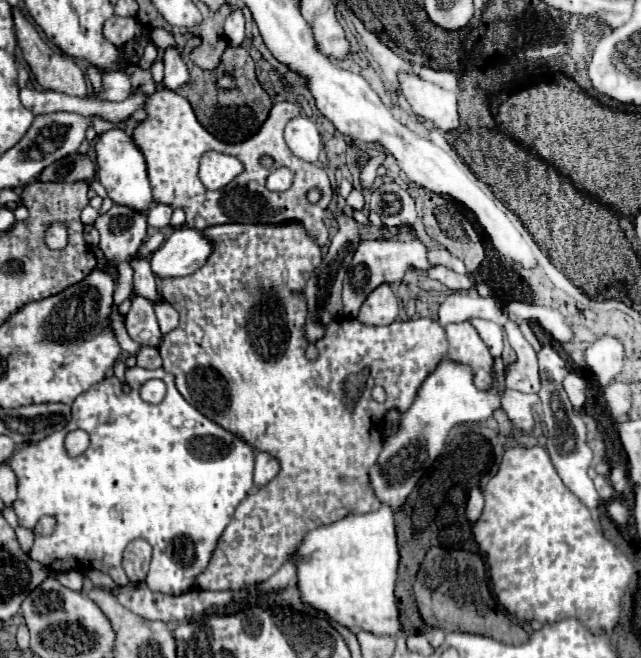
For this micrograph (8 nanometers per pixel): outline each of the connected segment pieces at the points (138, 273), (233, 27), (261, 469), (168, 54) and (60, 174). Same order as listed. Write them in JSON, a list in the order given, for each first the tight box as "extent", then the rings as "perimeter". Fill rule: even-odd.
[{"extent":[130,256,162,304],"perimeter":[[[136,256],[132,258],[130,264],[134,268],[134,292],[140,292],[140,296],[150,300],[152,304],[156,304],[156,300],[162,300],[162,294],[156,288],[156,280],[154,280],[150,262]]]},{"extent":[224,10,244,46],"perimeter":[[[232,10],[232,14],[226,18],[224,34],[230,42],[230,46],[240,46],[244,40],[244,14],[242,10]]]},{"extent":[254,452,280,488],"perimeter":[[[258,452],[254,460],[254,484],[258,488],[266,486],[278,474],[278,470],[280,470],[280,464],[274,458],[270,458],[266,452]]]},{"extent":[162,46,188,90],"perimeter":[[[170,46],[162,50],[162,60],[164,60],[164,86],[170,90],[178,90],[188,82],[188,68],[184,60],[180,58],[180,52]]]},{"extent":[40,152,96,182],"perimeter":[[[76,152],[44,168],[40,180],[42,182],[78,182],[78,180],[90,182],[94,176],[96,176],[96,166],[90,160],[90,156]]]}]

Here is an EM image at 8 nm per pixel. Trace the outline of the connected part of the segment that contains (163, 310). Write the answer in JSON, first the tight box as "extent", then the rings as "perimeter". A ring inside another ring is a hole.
{"extent":[156,300,178,334],"perimeter":[[[162,300],[160,304],[156,304],[156,316],[158,316],[158,324],[160,324],[160,330],[164,334],[168,334],[170,330],[174,330],[178,326],[178,312],[166,302]]]}

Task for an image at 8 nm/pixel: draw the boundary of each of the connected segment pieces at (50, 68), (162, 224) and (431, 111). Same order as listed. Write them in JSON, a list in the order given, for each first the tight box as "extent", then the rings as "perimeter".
[{"extent":[12,6,88,98],"perimeter":[[[18,6],[12,8],[12,14],[14,14],[14,30],[16,30],[16,42],[18,46],[22,48],[22,54],[24,54],[24,60],[28,62],[30,70],[34,70],[34,76],[38,80],[38,84],[42,88],[48,88],[48,90],[56,90],[56,92],[64,92],[68,96],[78,96],[78,98],[86,98],[88,94],[88,88],[86,88],[86,82],[84,82],[84,74],[82,70],[78,68],[78,64],[66,56],[66,54],[60,54],[56,52],[54,48],[50,48],[40,36],[38,36],[38,30],[34,24],[30,24],[22,10]]]},{"extent":[148,204,172,228],"perimeter":[[[156,204],[154,208],[150,208],[150,212],[148,212],[148,224],[152,226],[152,228],[166,228],[168,226],[168,222],[170,222],[170,216],[172,216],[172,206],[168,206],[168,204]]]},{"extent":[400,72,460,132],"perimeter":[[[404,72],[400,74],[400,88],[410,100],[412,110],[422,118],[432,120],[436,128],[448,132],[460,126],[456,92],[442,90],[436,84],[430,84],[414,74]]]}]

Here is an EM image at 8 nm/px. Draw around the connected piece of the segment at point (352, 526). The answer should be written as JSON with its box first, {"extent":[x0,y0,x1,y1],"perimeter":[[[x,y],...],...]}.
{"extent":[288,504,400,634],"perimeter":[[[388,504],[374,514],[358,514],[346,516],[330,526],[320,526],[300,542],[300,548],[288,558],[296,566],[296,586],[302,598],[302,604],[324,612],[328,618],[336,620],[338,624],[356,630],[366,630],[372,634],[398,634],[400,620],[398,608],[394,598],[394,582],[396,582],[396,568],[398,568],[398,544],[394,532],[394,510]]]}

